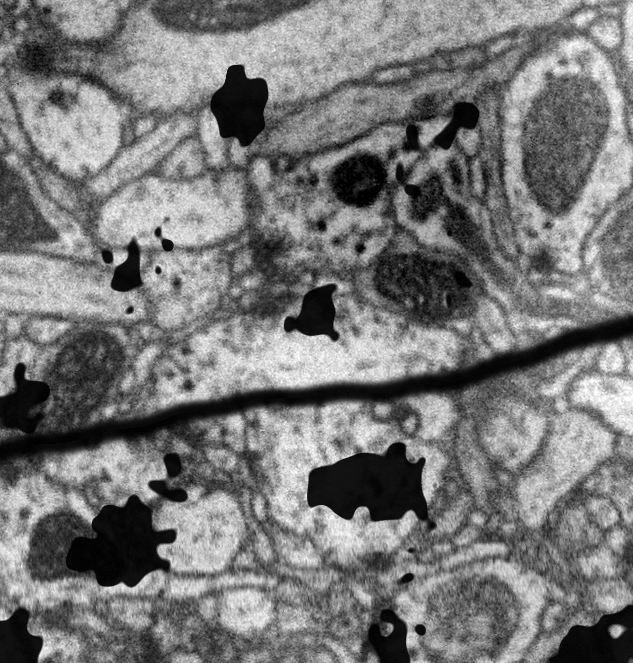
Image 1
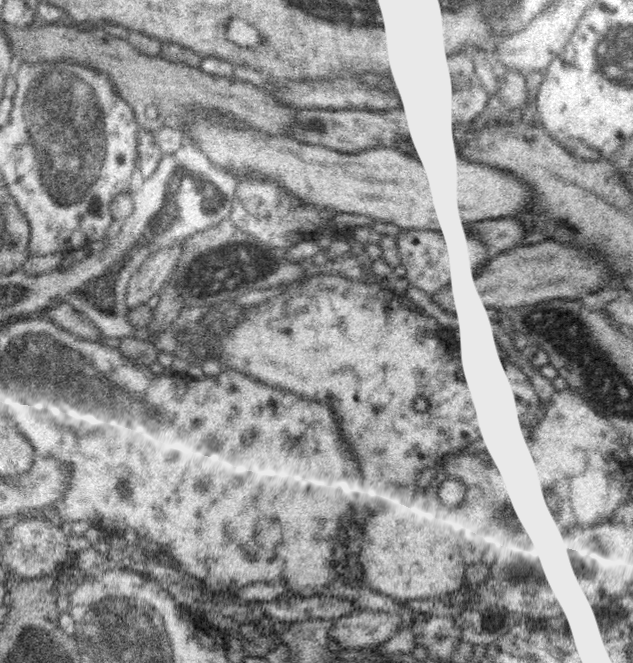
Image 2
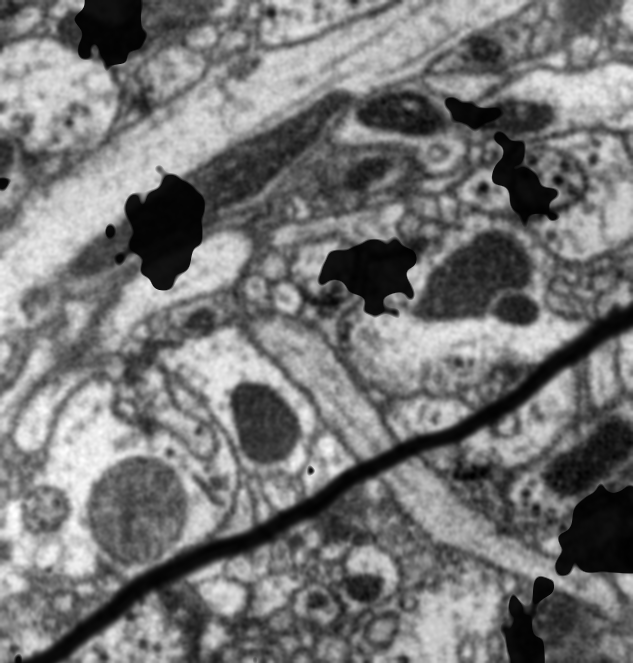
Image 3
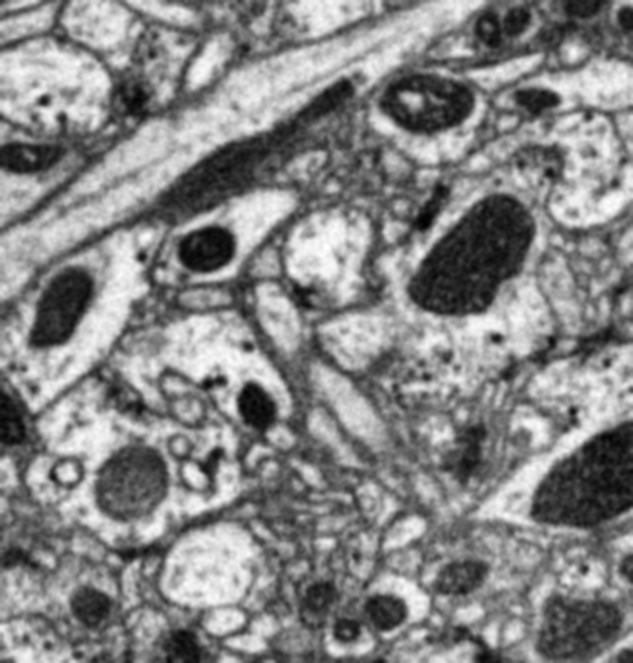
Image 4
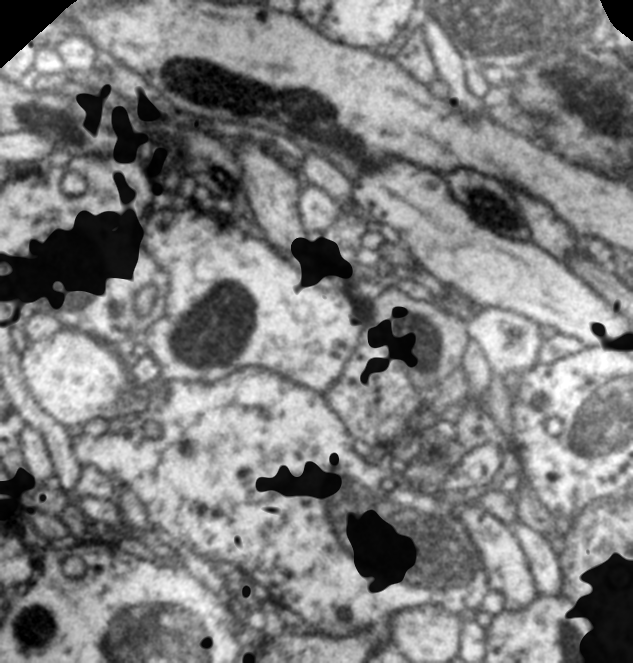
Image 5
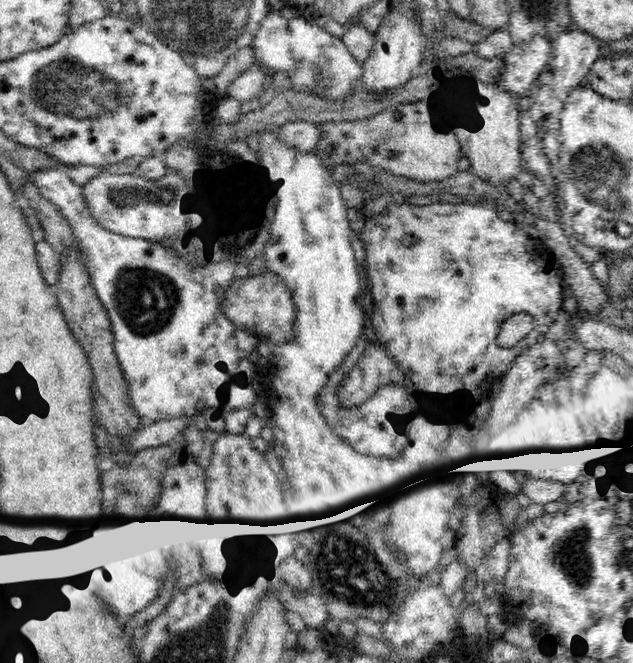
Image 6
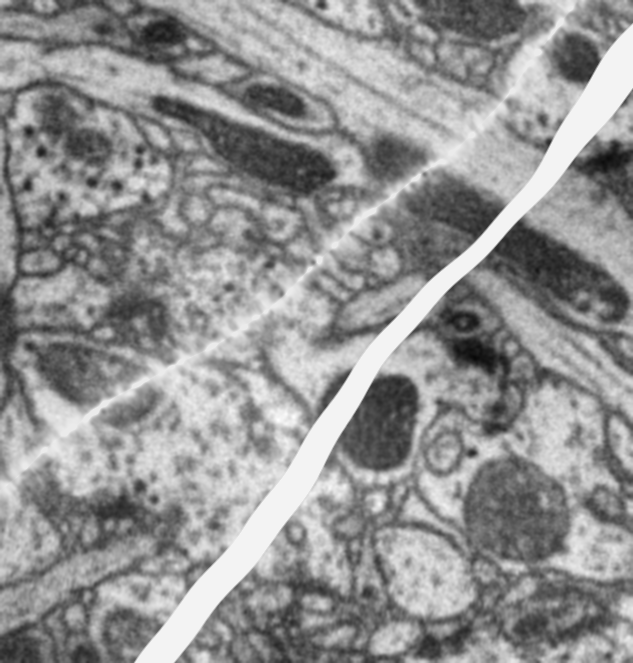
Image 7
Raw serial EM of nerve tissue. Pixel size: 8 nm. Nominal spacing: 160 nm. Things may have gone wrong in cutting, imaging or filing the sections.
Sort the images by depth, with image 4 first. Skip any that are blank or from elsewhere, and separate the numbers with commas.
4, 3, 7, 5, 2, 1, 6

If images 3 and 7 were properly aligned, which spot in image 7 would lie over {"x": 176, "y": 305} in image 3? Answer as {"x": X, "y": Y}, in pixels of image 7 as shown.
{"x": 463, "y": 302}

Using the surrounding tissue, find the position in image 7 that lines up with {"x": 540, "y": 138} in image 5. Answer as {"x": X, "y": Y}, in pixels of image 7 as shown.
{"x": 339, "y": 26}

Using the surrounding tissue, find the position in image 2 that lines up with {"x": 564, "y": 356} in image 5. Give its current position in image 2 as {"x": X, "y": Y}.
{"x": 140, "y": 153}

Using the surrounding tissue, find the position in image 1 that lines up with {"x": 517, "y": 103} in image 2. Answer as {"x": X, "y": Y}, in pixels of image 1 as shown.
{"x": 148, "y": 116}

